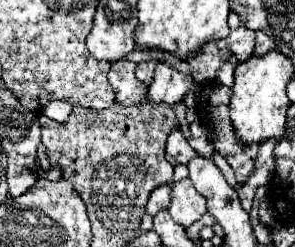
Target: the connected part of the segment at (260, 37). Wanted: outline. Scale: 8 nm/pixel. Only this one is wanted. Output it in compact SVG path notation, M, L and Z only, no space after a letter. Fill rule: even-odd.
M256 31L256 49L254 49L254 55L256 55L256 57L266 55L266 53L272 51L272 49L276 49L272 37L268 37L268 35L262 33L262 31Z

